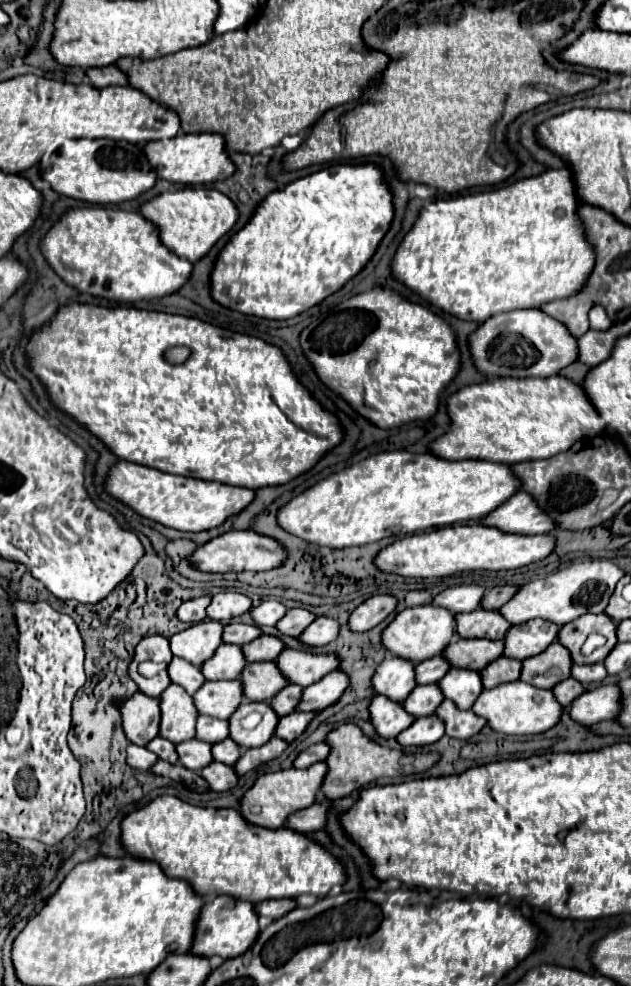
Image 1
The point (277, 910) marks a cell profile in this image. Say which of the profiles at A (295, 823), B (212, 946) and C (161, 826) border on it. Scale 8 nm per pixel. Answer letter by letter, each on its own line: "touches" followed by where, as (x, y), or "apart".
A: apart
B: touches (258, 917)
C: touches (275, 898)

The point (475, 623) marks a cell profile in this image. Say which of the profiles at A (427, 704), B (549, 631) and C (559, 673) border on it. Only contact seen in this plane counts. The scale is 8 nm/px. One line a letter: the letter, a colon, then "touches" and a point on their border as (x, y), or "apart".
A: apart
B: touches (507, 631)
C: apart

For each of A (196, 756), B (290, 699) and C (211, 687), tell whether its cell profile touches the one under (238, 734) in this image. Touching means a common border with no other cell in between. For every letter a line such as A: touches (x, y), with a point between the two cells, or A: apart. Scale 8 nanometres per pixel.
A: apart
B: touches (273, 709)
C: touches (237, 708)

